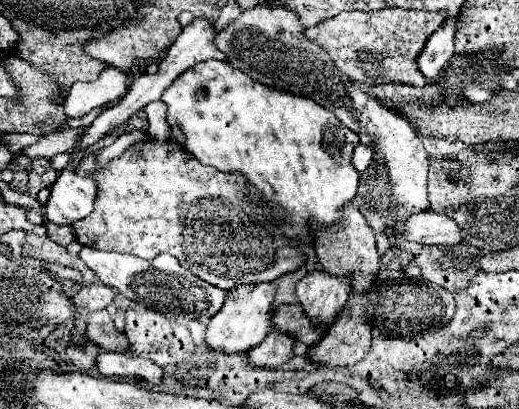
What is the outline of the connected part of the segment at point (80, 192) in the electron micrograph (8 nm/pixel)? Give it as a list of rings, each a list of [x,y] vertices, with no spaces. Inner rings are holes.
[[[71,167],[63,169],[51,187],[45,217],[57,225],[71,225],[94,209],[95,181],[79,177]]]

